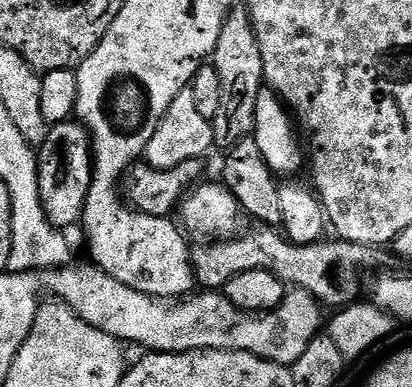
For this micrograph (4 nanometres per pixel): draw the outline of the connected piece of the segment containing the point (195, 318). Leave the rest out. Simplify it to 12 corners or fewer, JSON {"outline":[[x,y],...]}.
{"outline":[[97,265],[52,295],[147,352],[241,350],[289,368],[325,322],[288,289],[270,310],[203,288],[154,298]]}

